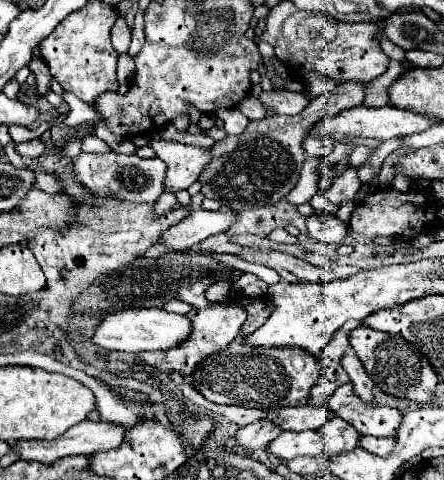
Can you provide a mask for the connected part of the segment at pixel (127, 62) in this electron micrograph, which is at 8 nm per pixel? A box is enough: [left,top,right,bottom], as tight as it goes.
[117,53,136,84]

